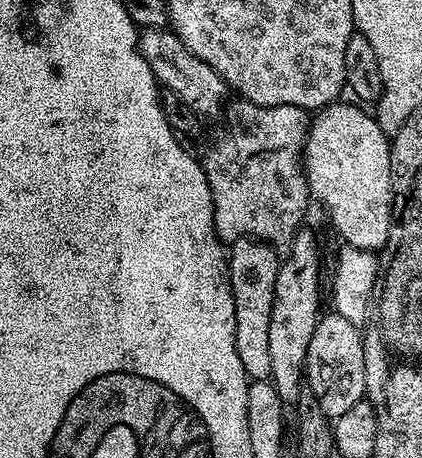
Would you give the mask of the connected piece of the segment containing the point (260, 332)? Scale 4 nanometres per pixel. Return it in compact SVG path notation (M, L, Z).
M243 238L228 248L232 319L236 322L236 354L250 380L270 380L272 357L268 355L268 326L272 322L272 298L280 257L262 240Z

